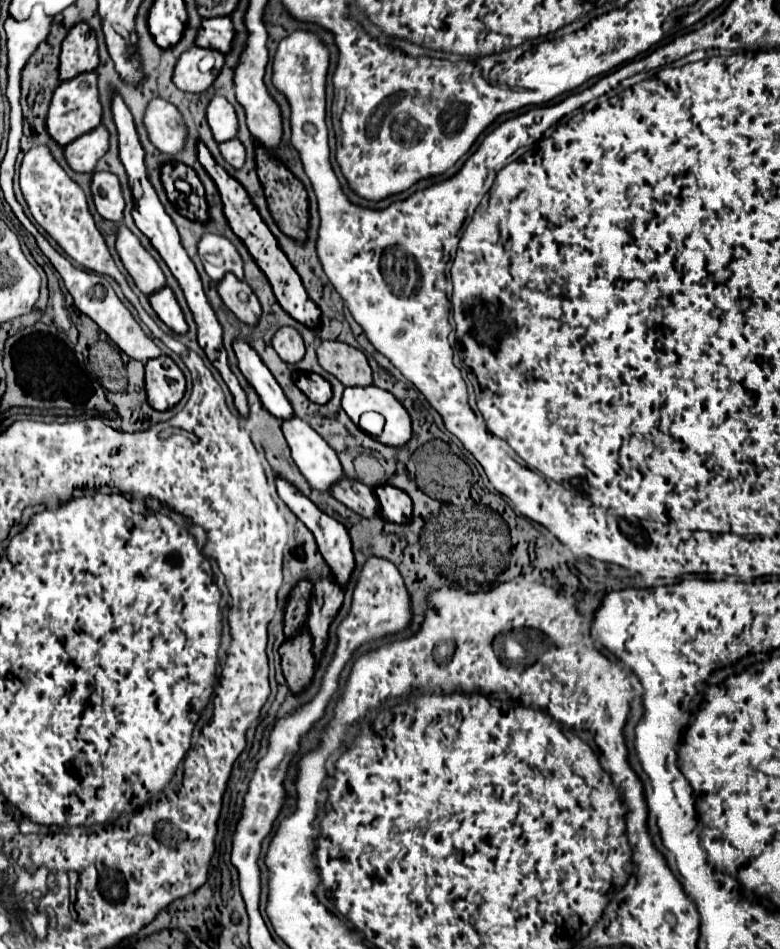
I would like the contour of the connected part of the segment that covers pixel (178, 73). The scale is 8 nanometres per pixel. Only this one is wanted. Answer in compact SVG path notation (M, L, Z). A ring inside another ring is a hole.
M191 47L187 53L183 53L175 65L175 73L173 73L173 83L181 89L181 91L187 91L187 93L201 93L201 91L207 91L213 81L217 79L217 75L221 73L225 65L225 57L215 51L215 49L203 49L203 47ZM205 55L213 55L217 61L215 61L215 67L209 71L209 73L201 73L199 71L199 61L205 57Z

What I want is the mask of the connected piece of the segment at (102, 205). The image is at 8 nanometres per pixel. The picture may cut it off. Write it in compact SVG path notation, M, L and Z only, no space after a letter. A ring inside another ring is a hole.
M95 173L91 179L91 191L93 191L93 201L97 207L97 213L103 219L109 221L121 221L123 219L123 191L117 175L113 173Z

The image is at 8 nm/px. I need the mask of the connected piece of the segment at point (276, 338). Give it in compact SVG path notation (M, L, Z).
M283 327L273 335L273 349L285 363L299 363L305 355L303 339L293 327Z

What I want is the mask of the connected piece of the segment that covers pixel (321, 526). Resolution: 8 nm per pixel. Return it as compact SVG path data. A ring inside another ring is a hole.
M277 477L277 491L279 491L279 497L285 501L285 505L311 529L311 533L317 539L317 547L319 547L323 559L331 567L333 579L339 581L337 585L341 585L345 589L353 571L355 571L355 555L353 555L353 549L351 549L351 539L349 539L347 529L337 519L333 519L333 517L325 515L321 509L317 509L305 495L301 495L293 485L287 485L287 481L283 481L281 477Z

